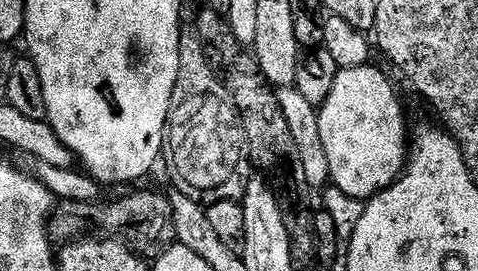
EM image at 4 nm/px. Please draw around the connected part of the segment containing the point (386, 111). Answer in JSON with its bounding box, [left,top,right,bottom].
[318,63,409,202]

